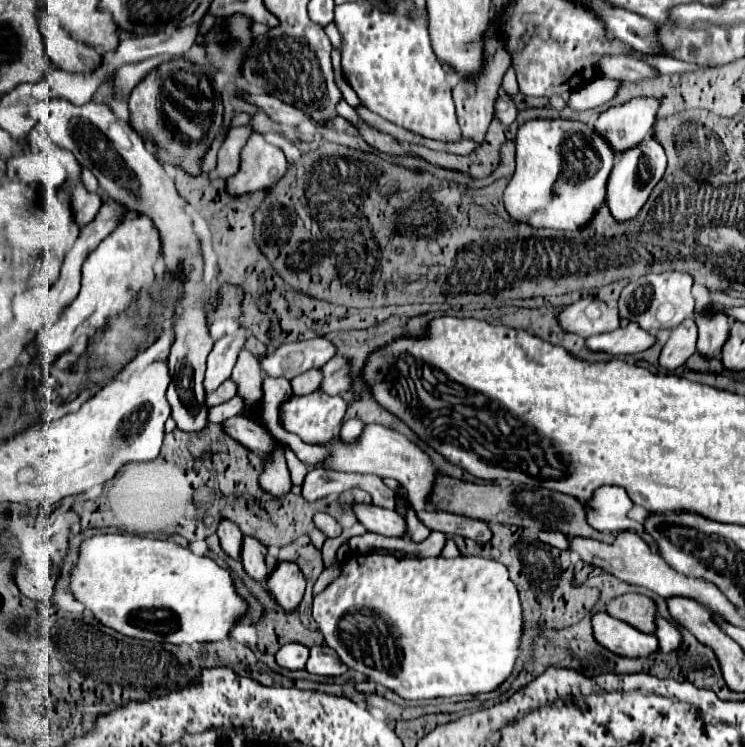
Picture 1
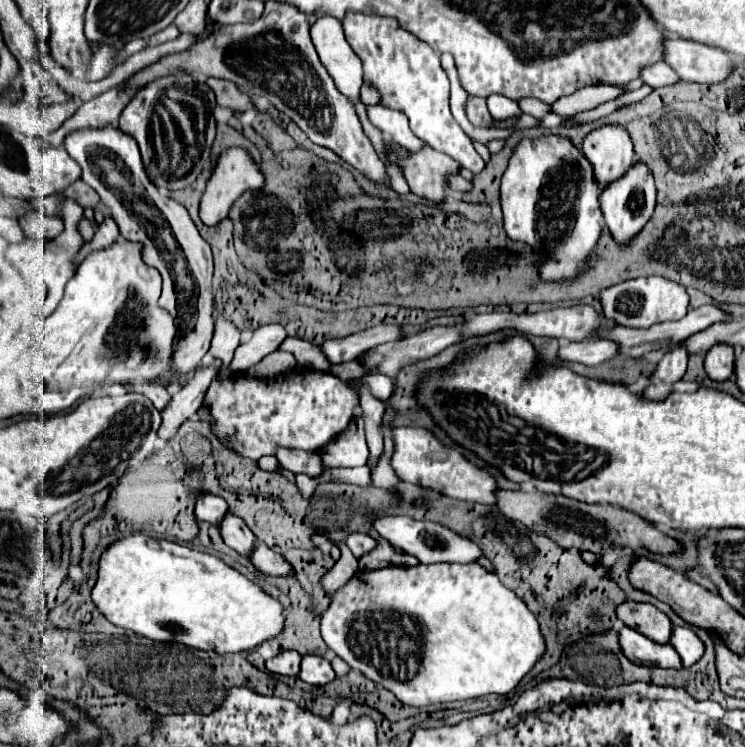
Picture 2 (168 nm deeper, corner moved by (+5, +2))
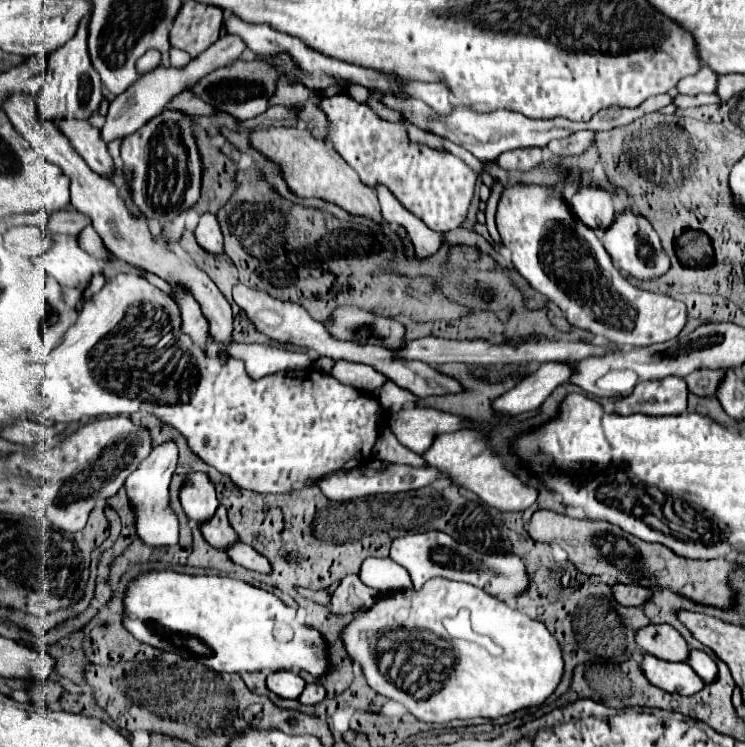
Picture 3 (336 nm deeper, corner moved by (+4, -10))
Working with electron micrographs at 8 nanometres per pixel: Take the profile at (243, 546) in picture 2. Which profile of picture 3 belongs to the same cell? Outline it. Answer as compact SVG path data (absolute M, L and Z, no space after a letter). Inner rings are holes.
M218 506L216 514L210 520L206 520L204 524L200 524L200 532L204 540L208 540L208 544L218 550L226 550L228 544L234 544L238 540L236 532L232 532L232 526L228 524L224 506Z

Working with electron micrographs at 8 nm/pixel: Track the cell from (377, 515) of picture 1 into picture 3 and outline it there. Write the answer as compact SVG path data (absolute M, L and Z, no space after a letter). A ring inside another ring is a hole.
M424 532L424 534L408 534L402 538L396 538L392 542L392 550L390 550L390 558L404 566L412 578L412 586L416 590L422 588L424 582L428 582L430 578L446 578L446 580L456 580L456 582L466 582L472 586L482 588L484 592L488 592L490 596L496 596L498 600L506 600L506 598L518 598L528 590L530 578L528 578L528 570L522 562L520 556L516 554L480 554L472 548L468 548L466 544L456 542L452 536L444 534L444 532Z

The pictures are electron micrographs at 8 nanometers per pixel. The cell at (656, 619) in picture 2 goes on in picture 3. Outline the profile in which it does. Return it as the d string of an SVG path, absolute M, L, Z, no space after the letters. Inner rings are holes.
M650 624L636 632L636 644L648 654L668 660L668 662L686 662L690 648L678 630L666 624Z

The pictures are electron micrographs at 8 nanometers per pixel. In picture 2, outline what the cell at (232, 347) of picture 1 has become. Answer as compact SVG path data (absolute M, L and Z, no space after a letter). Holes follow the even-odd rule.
M211 358L207 364L199 366L197 372L191 374L191 378L187 380L185 388L179 390L171 398L169 406L161 412L161 416L163 416L163 424L159 428L161 442L171 438L185 420L195 416L195 412L203 404L203 398L205 398L205 394L207 394L207 390L211 386L211 382L215 380L215 374L221 370L221 366L223 366L221 360Z

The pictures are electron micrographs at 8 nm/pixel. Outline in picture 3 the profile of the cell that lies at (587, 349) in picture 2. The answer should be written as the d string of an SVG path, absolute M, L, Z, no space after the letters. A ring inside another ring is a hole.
M544 362L540 364L540 372L532 372L532 376L526 376L512 390L496 398L492 402L492 410L510 416L536 410L544 404L546 396L552 394L552 390L564 384L566 380L568 380L568 368L564 368L564 364Z

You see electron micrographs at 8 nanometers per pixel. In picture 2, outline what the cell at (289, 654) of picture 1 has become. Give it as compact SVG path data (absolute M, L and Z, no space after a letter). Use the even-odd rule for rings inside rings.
M279 652L277 656L267 660L267 670L273 674L283 674L283 676L297 676L299 674L299 662L301 656L299 652Z

